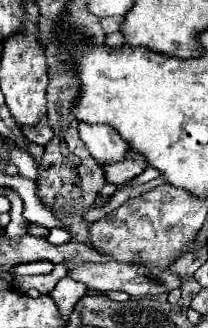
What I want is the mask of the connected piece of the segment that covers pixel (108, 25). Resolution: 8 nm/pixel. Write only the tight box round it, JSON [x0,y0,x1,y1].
[100,17,124,35]

